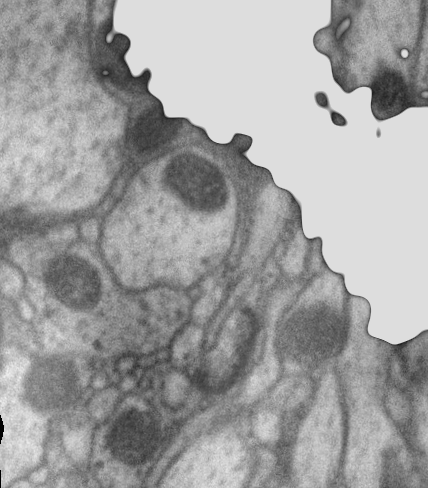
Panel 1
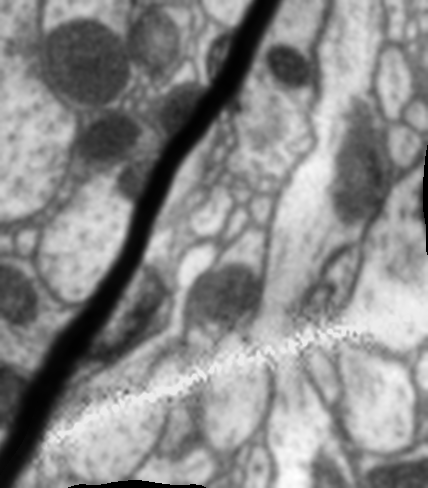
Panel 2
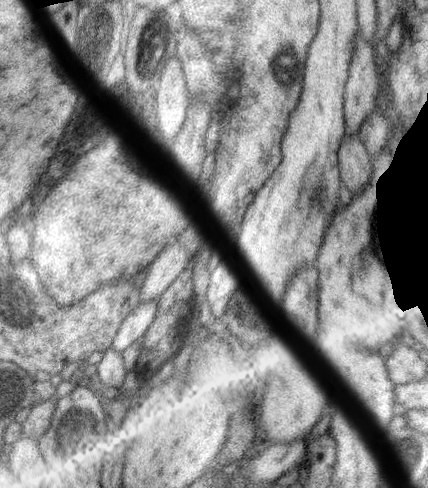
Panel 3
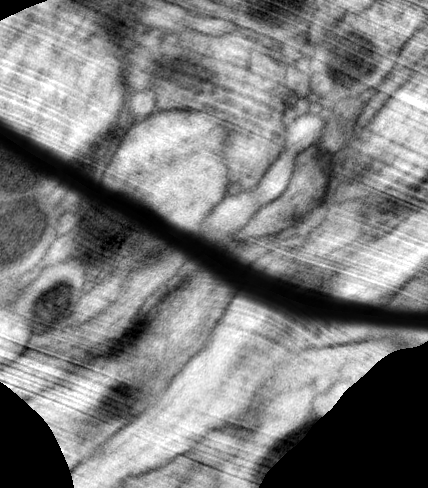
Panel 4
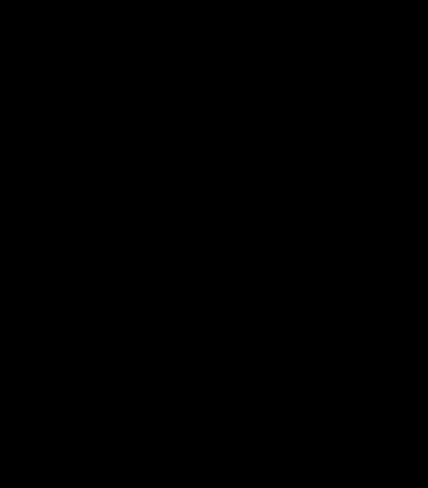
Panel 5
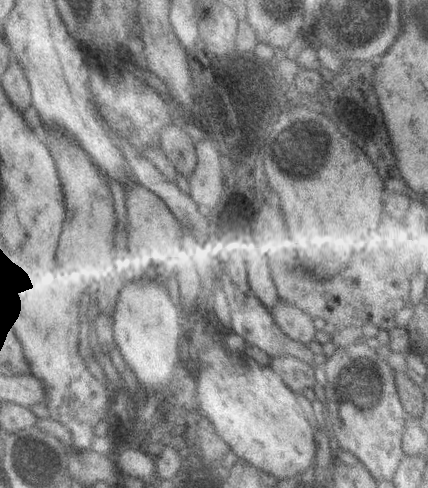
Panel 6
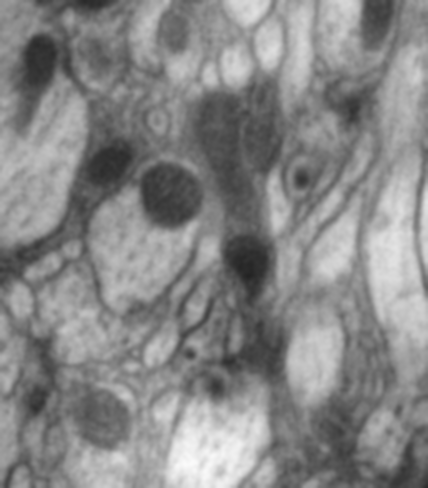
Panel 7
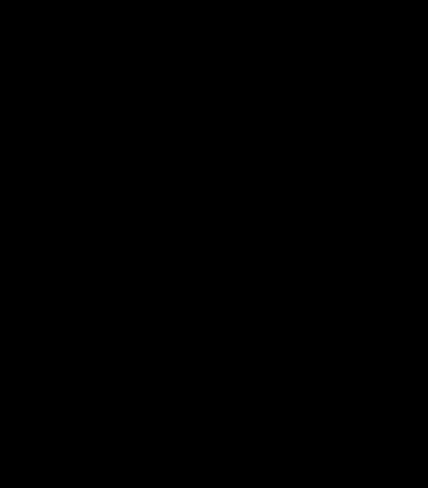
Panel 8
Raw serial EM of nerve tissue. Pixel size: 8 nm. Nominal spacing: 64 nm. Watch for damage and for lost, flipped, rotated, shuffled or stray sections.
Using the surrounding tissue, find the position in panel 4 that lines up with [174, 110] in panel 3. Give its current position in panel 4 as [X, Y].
[111, 293]

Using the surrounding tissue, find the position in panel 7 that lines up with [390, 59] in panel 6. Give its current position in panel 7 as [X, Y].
[80, 98]

